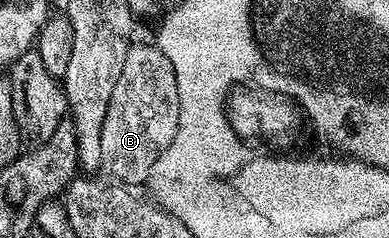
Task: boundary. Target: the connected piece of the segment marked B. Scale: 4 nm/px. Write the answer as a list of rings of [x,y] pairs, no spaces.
[[[129,44],[122,75],[114,83],[106,123],[102,123],[103,168],[113,173],[117,182],[140,187],[147,182],[158,155],[170,147],[178,131],[178,83],[170,59],[155,44]]]

